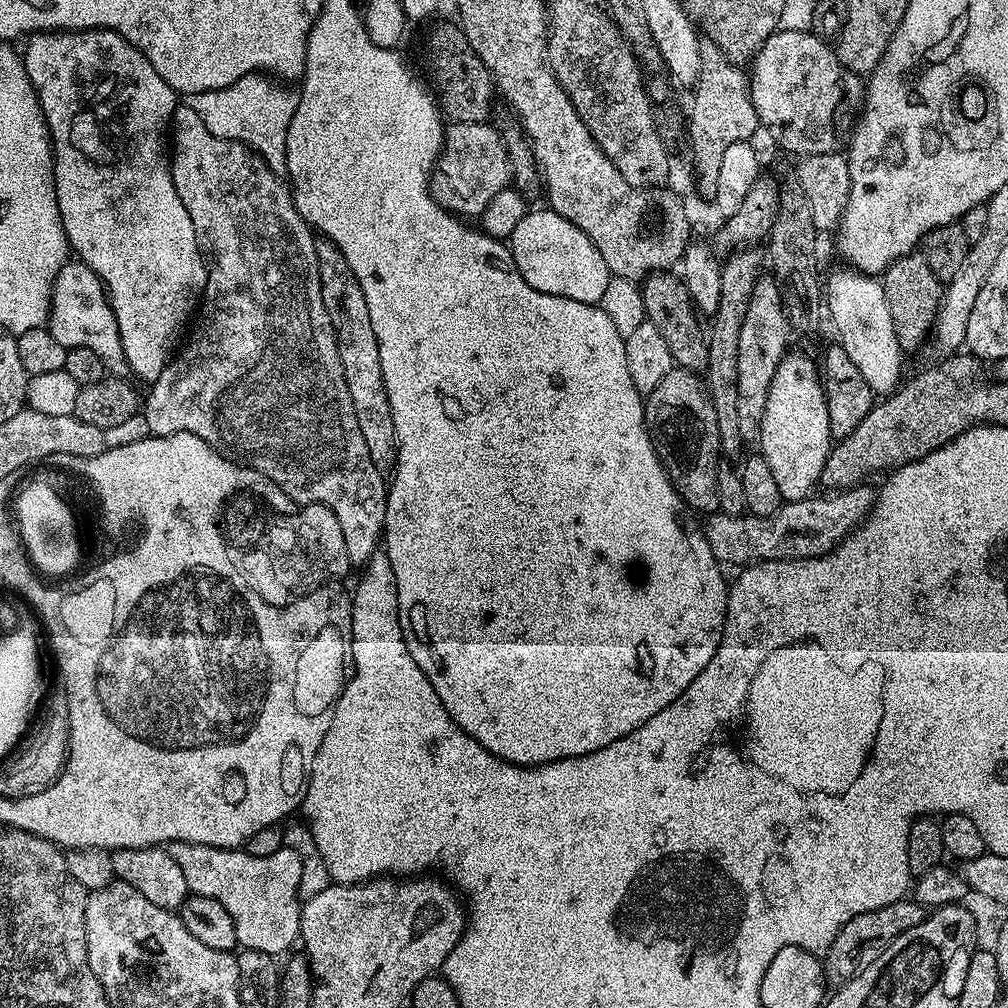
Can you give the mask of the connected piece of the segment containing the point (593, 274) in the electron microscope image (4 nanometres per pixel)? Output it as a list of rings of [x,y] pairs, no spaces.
[[[541,206],[537,212],[536,209],[530,210],[522,222],[518,222],[510,238],[510,247],[522,278],[526,278],[534,290],[551,296],[574,298],[574,302],[599,305],[610,273],[602,254],[598,254],[598,246],[586,238],[575,220],[562,218],[562,214],[547,206]]]

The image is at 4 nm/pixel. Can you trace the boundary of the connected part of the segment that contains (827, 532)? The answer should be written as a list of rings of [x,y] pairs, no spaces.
[[[861,482],[854,488],[825,495],[828,496],[825,500],[789,500],[769,516],[728,516],[719,511],[705,519],[708,521],[702,524],[702,531],[706,542],[710,542],[710,550],[714,550],[714,558],[724,566],[747,566],[767,560],[809,560],[824,556],[827,552],[835,552],[836,547],[871,513],[878,492],[875,487],[867,488],[866,485]]]

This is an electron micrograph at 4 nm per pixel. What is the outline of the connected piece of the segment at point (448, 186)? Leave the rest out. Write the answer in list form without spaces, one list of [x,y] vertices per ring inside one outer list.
[[[449,123],[444,133],[444,147],[430,173],[432,196],[443,208],[461,218],[479,217],[490,206],[490,198],[509,187],[513,179],[505,137],[500,137],[492,127],[491,123]]]

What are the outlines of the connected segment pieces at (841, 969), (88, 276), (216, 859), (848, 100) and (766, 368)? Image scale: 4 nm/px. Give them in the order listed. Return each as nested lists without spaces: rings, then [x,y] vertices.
[[[905,898],[882,906],[878,910],[870,910],[866,914],[858,914],[850,918],[850,922],[846,922],[842,930],[838,930],[834,942],[823,957],[825,977],[831,983],[833,980],[833,985],[836,986],[845,984],[847,980],[853,980],[861,968],[870,966],[870,962],[874,962],[874,958],[878,958],[878,954],[882,954],[882,950],[890,946],[894,937],[901,936],[906,930],[921,924],[925,915],[924,905],[917,903],[915,899]]]
[[[69,262],[60,267],[56,281],[52,284],[46,327],[50,334],[54,334],[57,342],[62,342],[64,348],[94,350],[94,354],[102,358],[105,369],[111,375],[121,378],[129,375],[128,363],[124,360],[122,350],[122,338],[118,334],[112,305],[108,302],[104,283],[90,270],[90,266]]]
[[[177,840],[166,847],[170,858],[178,862],[191,895],[214,898],[214,902],[226,906],[241,949],[262,950],[279,957],[280,952],[287,953],[287,948],[300,940],[302,862],[294,850],[282,847],[266,858],[254,858],[243,850],[211,848]]]
[[[786,28],[766,38],[750,61],[752,101],[760,119],[760,128],[776,139],[778,147],[793,152],[796,158],[841,151],[863,105],[865,81],[857,73],[846,71],[835,51],[825,41],[812,35],[811,31],[795,32],[792,28]]]
[[[762,276],[753,288],[738,340],[738,422],[741,441],[755,441],[760,435],[762,414],[766,414],[766,394],[770,394],[774,370],[778,370],[789,351],[788,336],[788,316],[780,285],[775,277]]]

